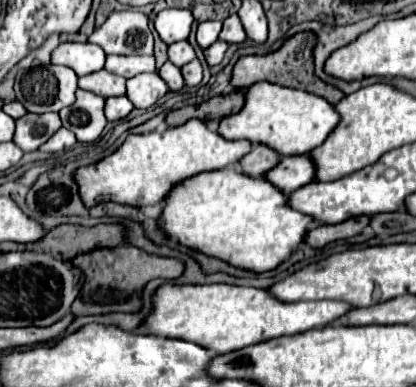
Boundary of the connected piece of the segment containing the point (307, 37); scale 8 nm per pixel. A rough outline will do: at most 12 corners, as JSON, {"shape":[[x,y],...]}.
{"shape":[[296,33],[268,55],[240,57],[232,85],[260,81],[316,93],[344,93],[314,75],[316,33]]}

